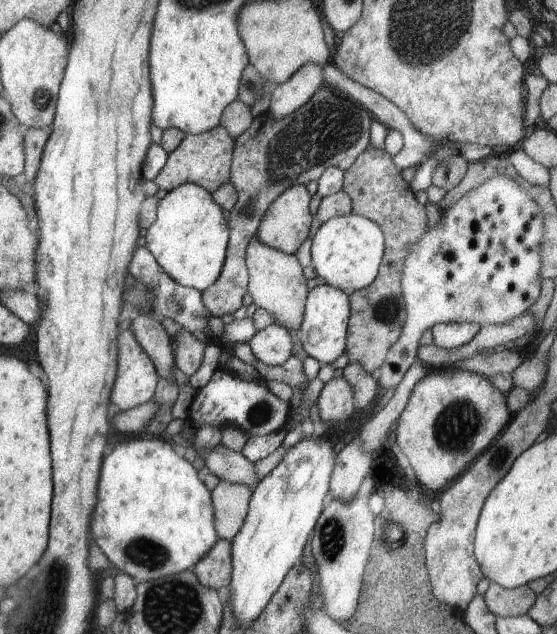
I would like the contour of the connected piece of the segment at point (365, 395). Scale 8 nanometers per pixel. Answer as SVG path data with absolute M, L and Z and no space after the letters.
M358 361L343 368L343 376L353 386L356 408L368 406L381 393L376 374L369 375Z

